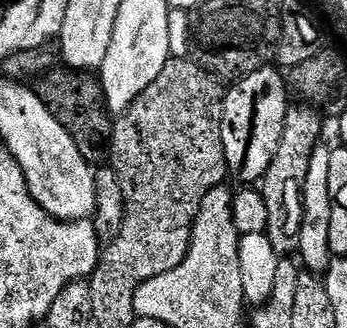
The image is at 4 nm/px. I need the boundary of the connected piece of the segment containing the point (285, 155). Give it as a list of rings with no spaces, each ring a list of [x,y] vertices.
[[[307,103],[293,104],[289,108],[286,123],[282,127],[282,143],[278,143],[274,163],[270,163],[262,182],[262,192],[266,203],[266,211],[268,212],[266,232],[270,243],[274,243],[274,251],[281,255],[295,254],[300,247],[300,228],[304,218],[304,180],[306,179],[306,171],[310,171],[310,159],[314,155],[317,145],[321,144],[320,132],[324,129],[323,123],[325,124],[321,114],[313,109],[311,105]]]

